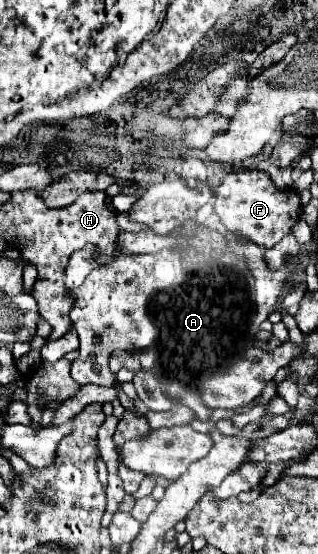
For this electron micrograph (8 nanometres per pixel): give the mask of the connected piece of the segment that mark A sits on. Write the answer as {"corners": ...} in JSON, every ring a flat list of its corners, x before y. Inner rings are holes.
{"corners":[[164,249,152,255,132,255,124,259,114,259,114,269,110,269,108,261,108,269,104,265,92,271,80,287,72,289,72,295,74,307,70,311,70,321,80,337,80,355,76,361,72,361,72,379,80,385,94,383,100,387,112,387,117,379,116,374,108,367,108,359,116,349,144,351,146,347,152,347,158,355,162,373,172,373,166,377,194,385,202,373,224,369,234,357,242,355,248,347,248,327,254,309,248,297,248,285,244,277,230,267,218,267,218,273,200,275,188,271,178,259,178,255]]}

